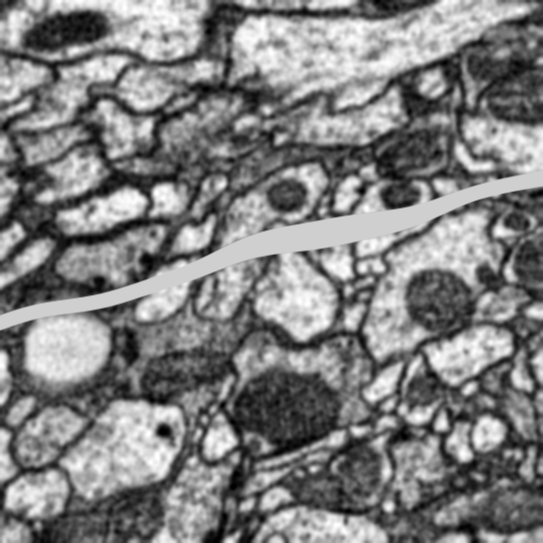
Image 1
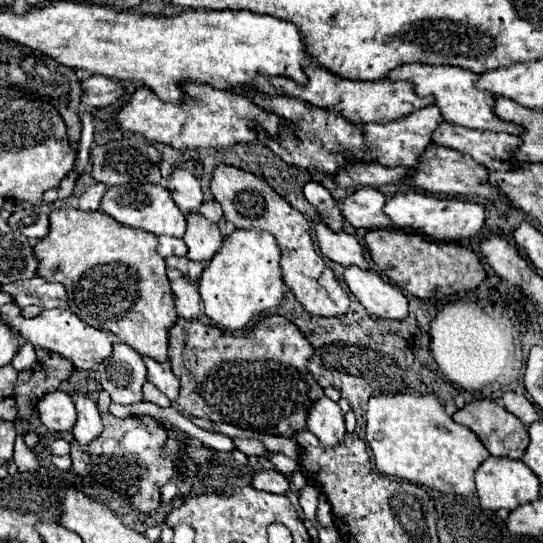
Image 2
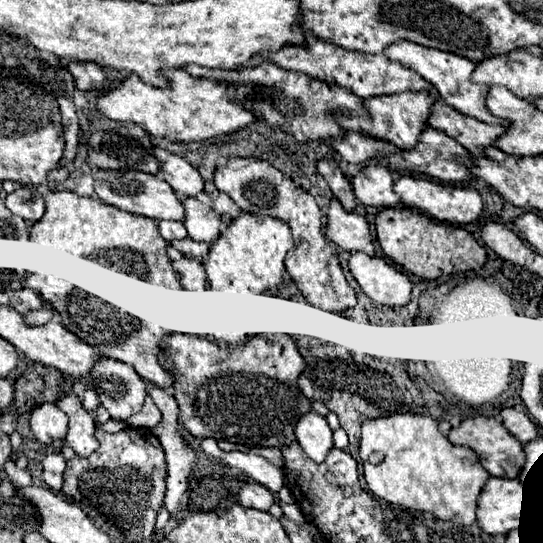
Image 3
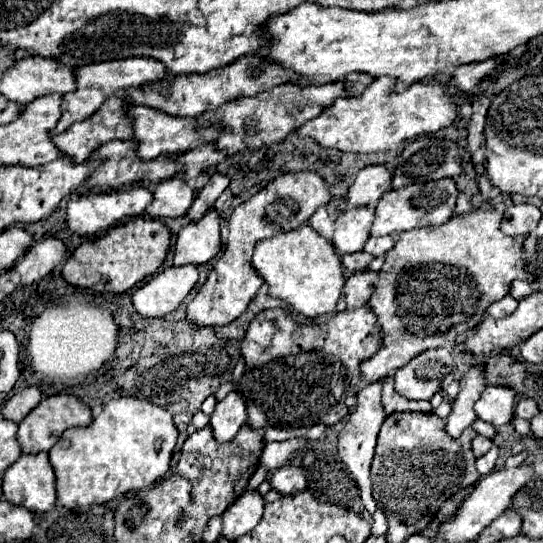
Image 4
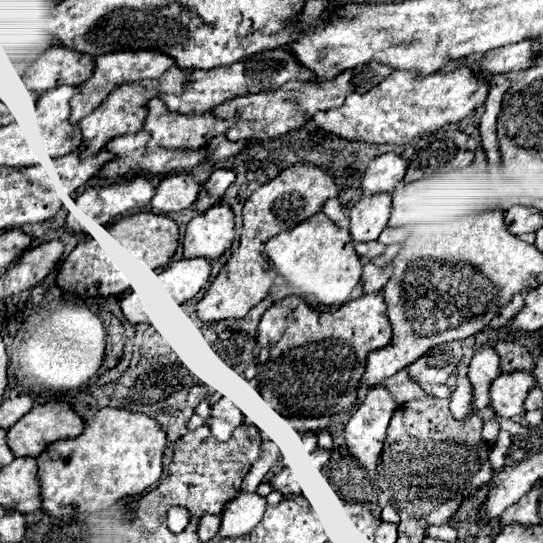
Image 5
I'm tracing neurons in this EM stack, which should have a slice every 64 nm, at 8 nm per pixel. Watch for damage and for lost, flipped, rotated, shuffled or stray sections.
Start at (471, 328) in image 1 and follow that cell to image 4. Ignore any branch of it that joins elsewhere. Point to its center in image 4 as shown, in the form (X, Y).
(534, 312)

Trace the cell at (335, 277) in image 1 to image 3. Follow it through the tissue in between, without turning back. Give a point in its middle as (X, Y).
(202, 226)

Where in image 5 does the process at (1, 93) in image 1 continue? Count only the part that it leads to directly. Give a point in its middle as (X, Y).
(56, 66)

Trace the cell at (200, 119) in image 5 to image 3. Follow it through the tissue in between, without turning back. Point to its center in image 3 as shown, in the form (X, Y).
(398, 119)

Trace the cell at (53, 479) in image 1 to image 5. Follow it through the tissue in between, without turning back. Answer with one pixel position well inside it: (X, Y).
(17, 488)

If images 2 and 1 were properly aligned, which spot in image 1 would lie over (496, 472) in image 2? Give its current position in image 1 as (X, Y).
(45, 482)

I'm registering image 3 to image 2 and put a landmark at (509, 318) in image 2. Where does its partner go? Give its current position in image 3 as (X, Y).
(515, 293)

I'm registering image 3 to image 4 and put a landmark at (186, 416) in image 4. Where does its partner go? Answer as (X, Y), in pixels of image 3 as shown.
(353, 432)

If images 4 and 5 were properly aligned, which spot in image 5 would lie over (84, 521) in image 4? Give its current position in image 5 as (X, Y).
(77, 526)

